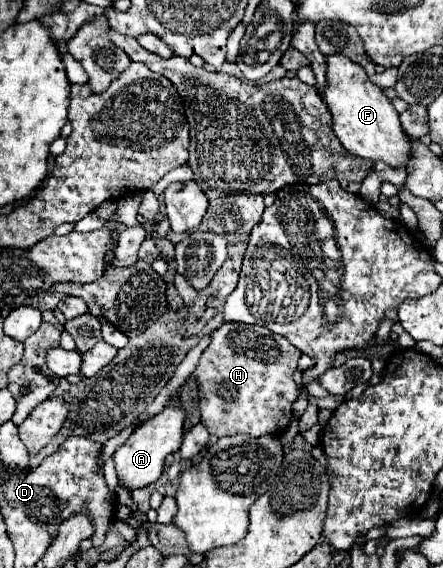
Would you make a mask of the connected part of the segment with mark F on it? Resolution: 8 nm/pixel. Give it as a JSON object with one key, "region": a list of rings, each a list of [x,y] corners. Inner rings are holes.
{"region":[[[328,55],[326,61],[328,87],[322,99],[330,107],[330,113],[334,113],[334,133],[338,135],[340,143],[356,157],[406,169],[408,161],[412,159],[412,143],[402,131],[398,113],[390,99],[368,79],[366,71],[362,71],[362,67],[356,63],[350,63],[350,59],[342,55]]]}

